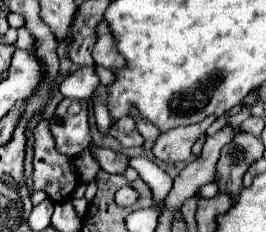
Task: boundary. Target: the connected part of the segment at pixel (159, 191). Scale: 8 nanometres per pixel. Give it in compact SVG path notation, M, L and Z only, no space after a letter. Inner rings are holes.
M130 158L130 166L140 174L140 178L152 188L152 194L156 196L156 200L164 200L172 188L172 178L158 168L152 160L148 158Z

